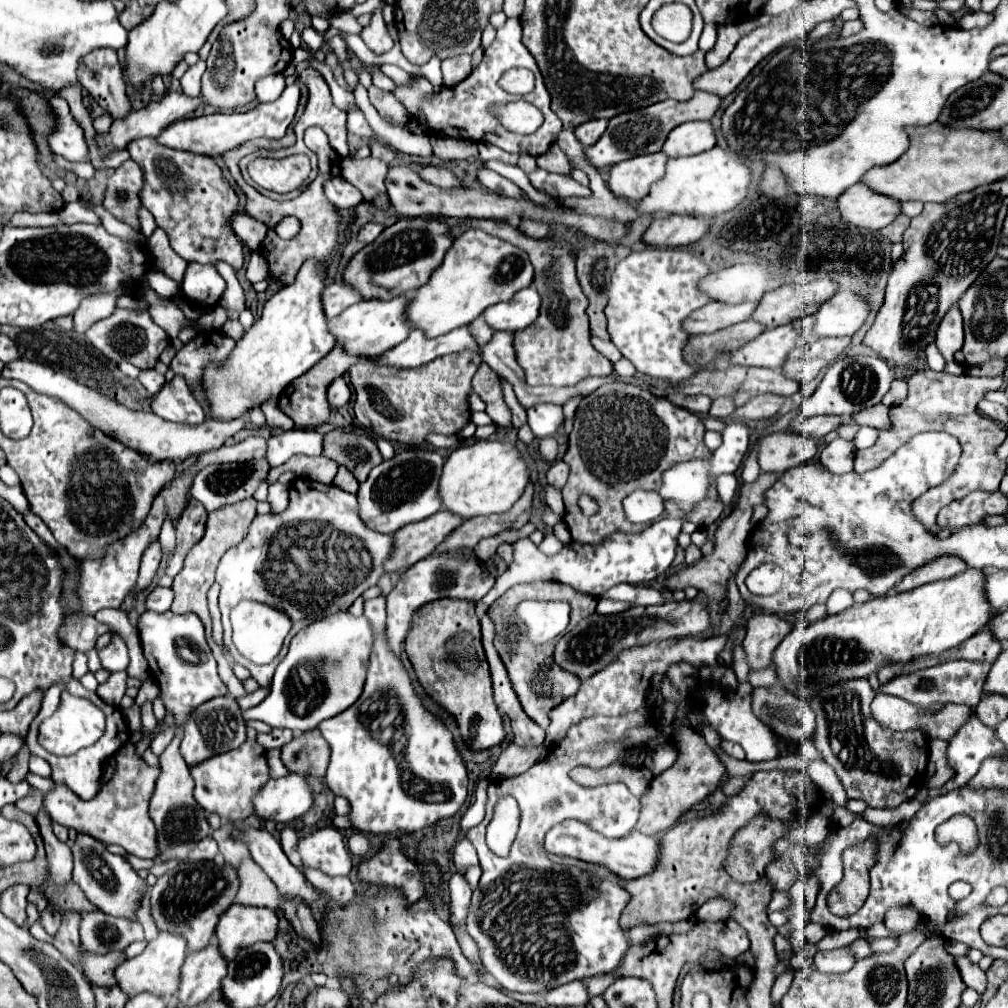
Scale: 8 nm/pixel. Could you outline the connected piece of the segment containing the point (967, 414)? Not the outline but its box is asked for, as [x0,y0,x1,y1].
[855,369,1007,529]

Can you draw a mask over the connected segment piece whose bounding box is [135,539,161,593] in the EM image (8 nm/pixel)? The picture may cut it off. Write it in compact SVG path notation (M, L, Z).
M159 539L153 541L153 545L149 545L149 549L145 549L143 553L143 559L141 559L141 571L139 571L139 579L137 579L137 585L135 585L135 593L143 591L145 587L149 587L151 579L155 577L157 573L157 567L161 563L161 543Z

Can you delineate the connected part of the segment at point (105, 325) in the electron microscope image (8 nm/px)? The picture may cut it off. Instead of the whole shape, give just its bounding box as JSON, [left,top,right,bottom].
[85,309,169,369]

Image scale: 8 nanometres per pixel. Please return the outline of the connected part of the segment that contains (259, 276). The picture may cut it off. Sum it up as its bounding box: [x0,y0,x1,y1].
[247,251,267,283]

